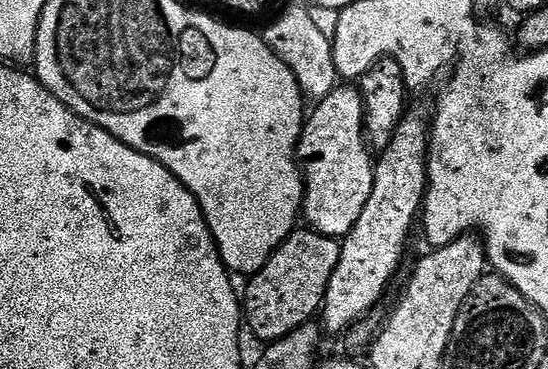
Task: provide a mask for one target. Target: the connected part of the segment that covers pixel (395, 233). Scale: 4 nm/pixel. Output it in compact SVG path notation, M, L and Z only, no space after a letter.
M410 111L397 124L391 134L388 146L376 157L373 165L373 185L371 198L359 214L359 222L340 241L341 253L335 270L331 270L331 282L327 282L325 297L321 303L319 324L326 333L333 336L348 333L349 329L360 323L365 314L380 300L381 294L388 288L393 274L400 268L401 258L405 254L405 243L409 240L409 231L419 220L419 213L425 202L425 189L429 187L429 130L431 124L419 113Z

